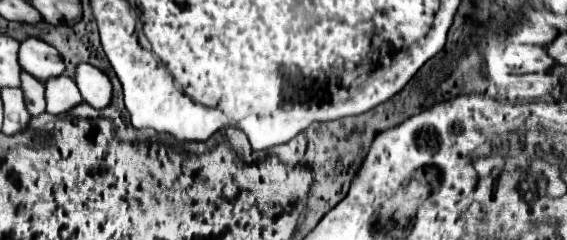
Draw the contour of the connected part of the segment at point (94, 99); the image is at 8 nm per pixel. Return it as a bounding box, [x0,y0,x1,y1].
[74,64,112,108]

